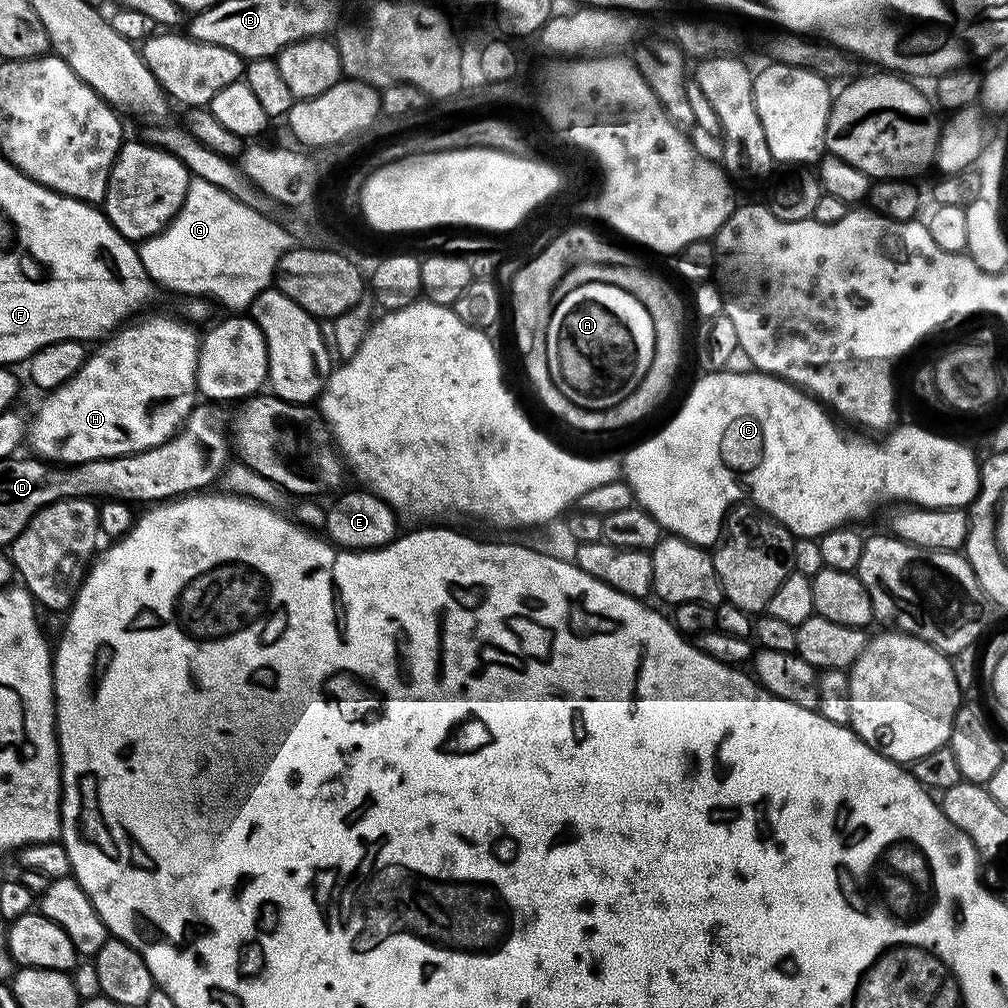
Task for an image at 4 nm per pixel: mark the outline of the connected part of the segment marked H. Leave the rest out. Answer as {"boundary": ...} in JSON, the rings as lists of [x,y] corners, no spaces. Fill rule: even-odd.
{"boundary":[[[143,316],[125,323],[119,331],[109,335],[99,345],[101,348],[93,356],[91,353],[65,384],[51,389],[45,395],[48,397],[37,410],[36,417],[31,417],[26,435],[27,446],[36,451],[33,453],[39,459],[60,466],[71,466],[102,458],[129,456],[132,452],[158,446],[180,431],[198,403],[196,367],[200,357],[201,337],[198,332],[196,336],[192,329],[195,327],[183,319]]]}

